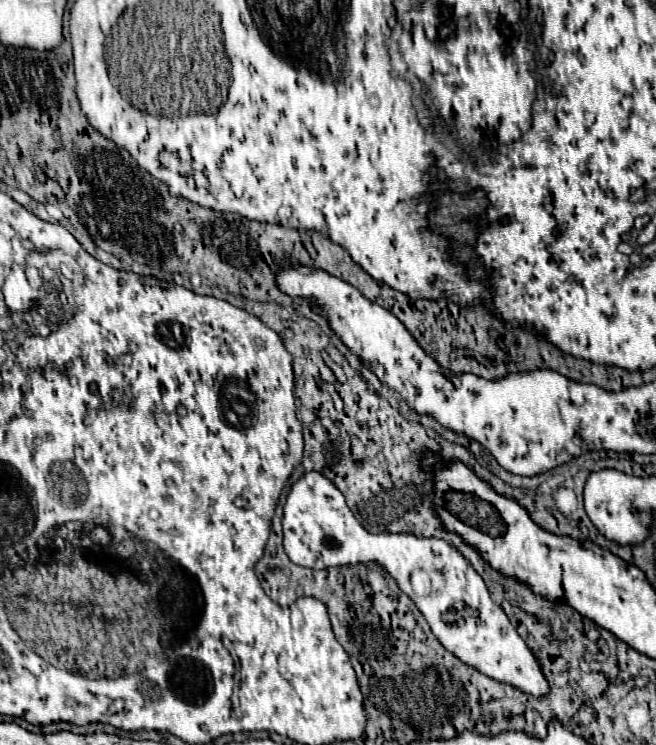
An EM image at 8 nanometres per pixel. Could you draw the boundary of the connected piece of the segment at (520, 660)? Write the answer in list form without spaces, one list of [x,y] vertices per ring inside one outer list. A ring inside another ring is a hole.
[[[315,470],[305,472],[291,486],[291,492],[287,496],[283,512],[285,512],[285,516],[283,516],[283,544],[285,544],[285,552],[287,552],[291,562],[305,566],[305,568],[311,568],[311,570],[321,570],[321,568],[331,568],[331,566],[349,566],[349,564],[373,564],[375,562],[375,564],[383,566],[383,570],[387,570],[387,574],[397,582],[397,586],[415,602],[415,606],[421,610],[421,614],[429,622],[437,640],[449,652],[453,652],[459,660],[463,660],[465,664],[473,666],[475,670],[479,670],[481,674],[485,674],[489,678],[545,678],[539,662],[535,660],[531,650],[525,646],[521,636],[515,632],[515,628],[511,626],[511,622],[505,616],[505,612],[501,610],[501,606],[497,606],[491,600],[491,594],[485,588],[483,578],[445,540],[417,538],[413,534],[371,534],[371,532],[363,530],[363,526],[355,520],[355,516],[347,508],[341,490],[329,478],[325,478],[323,474],[319,474]],[[417,570],[421,570],[429,578],[429,588],[419,590],[419,594],[415,592],[415,586],[413,586],[413,574]]]

